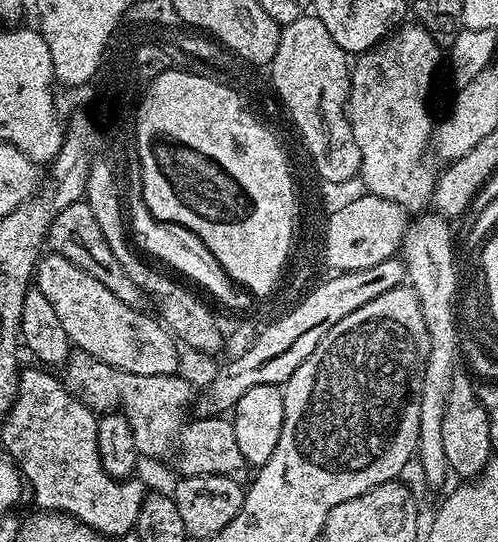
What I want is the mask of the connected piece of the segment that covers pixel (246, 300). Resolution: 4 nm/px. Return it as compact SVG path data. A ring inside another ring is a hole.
M135 151L129 153L127 159L127 187L125 186L125 203L127 206L127 217L129 220L129 231L136 246L142 247L151 255L161 259L173 267L182 278L189 278L199 286L203 287L211 296L215 297L221 304L235 311L243 311L253 303L252 296L248 290L238 287L225 273L218 260L211 255L211 251L201 239L189 228L179 224L171 224L168 221L155 219L146 205L142 195L142 169L138 162Z

